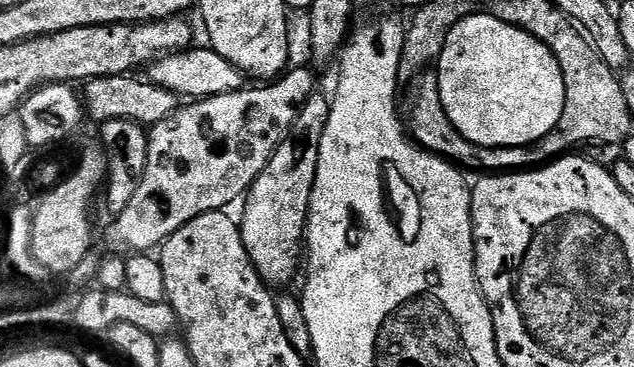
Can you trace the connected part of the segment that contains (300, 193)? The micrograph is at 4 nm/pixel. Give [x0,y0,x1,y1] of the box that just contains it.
[242,92,330,287]

